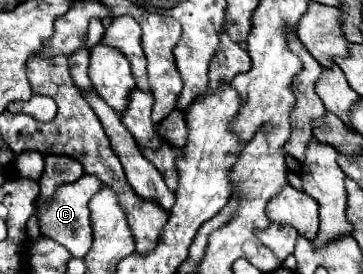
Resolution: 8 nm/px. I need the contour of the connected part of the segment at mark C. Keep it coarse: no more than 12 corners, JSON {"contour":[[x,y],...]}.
{"contour":[[95,175],[59,185],[37,211],[41,235],[83,258]]}

